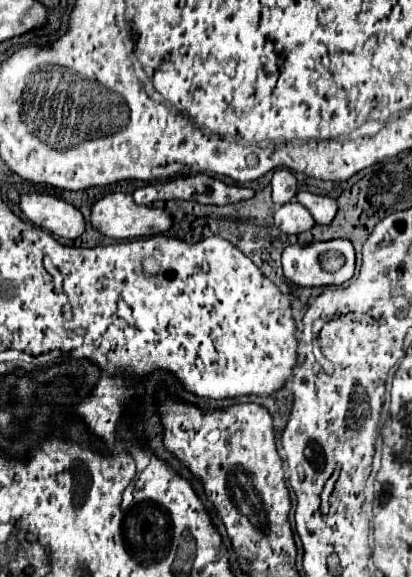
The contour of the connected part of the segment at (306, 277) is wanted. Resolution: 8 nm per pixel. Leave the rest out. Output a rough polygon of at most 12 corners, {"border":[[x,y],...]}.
{"border":[[346,239],[290,245],[286,279],[302,287],[342,285],[354,275]]}

